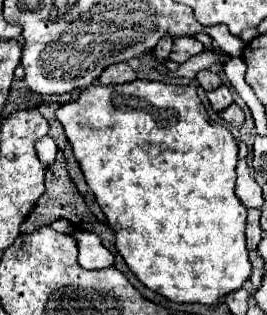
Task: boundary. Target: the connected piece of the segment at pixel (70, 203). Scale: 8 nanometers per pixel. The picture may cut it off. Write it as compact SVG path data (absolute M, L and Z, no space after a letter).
M58 152L56 162L54 162L52 166L48 166L48 168L46 168L46 192L40 196L40 200L36 202L36 208L28 214L28 218L26 218L26 220L24 220L24 224L20 226L20 232L24 232L24 234L34 232L36 228L48 226L48 224L52 224L54 220L60 220L60 218L64 218L64 220L72 222L72 224L74 224L74 228L88 230L88 232L94 232L96 236L100 236L102 244L104 244L104 246L114 254L114 258L116 258L114 266L116 266L116 268L120 268L122 272L124 272L124 270L128 270L128 266L124 264L122 256L120 256L120 254L116 252L116 248L114 248L114 232L112 232L108 226L104 226L104 224L100 224L100 222L96 220L96 216L94 216L94 214L90 212L90 208L86 206L84 198L78 194L78 190L76 190L74 182L70 180L68 170L66 170L66 160L64 160L64 154L62 154L62 152Z

